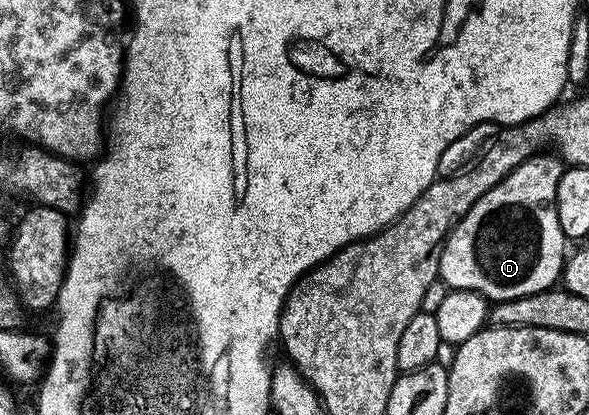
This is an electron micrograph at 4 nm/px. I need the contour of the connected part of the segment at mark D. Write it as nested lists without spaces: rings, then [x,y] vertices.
[[[554,153],[536,154],[534,158],[513,168],[513,172],[505,176],[505,180],[489,188],[489,192],[485,192],[485,196],[481,196],[481,200],[477,200],[473,208],[469,208],[466,216],[461,218],[447,235],[439,261],[439,278],[444,282],[444,287],[452,290],[472,290],[492,303],[552,289],[560,281],[565,261],[565,239],[555,207],[557,184],[564,169],[564,163]]]

